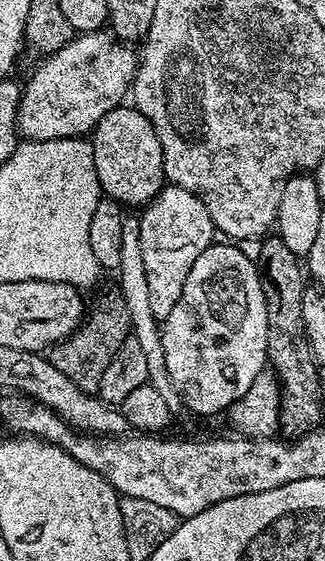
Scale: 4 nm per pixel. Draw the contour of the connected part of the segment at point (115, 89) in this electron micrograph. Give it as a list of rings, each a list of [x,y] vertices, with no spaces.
[[[111,30],[85,31],[77,34],[70,42],[58,49],[54,54],[41,58],[36,72],[23,84],[16,118],[17,132],[25,140],[37,139],[75,139],[84,137],[93,127],[110,113],[110,109],[121,106],[129,94],[132,80],[136,78],[138,66],[137,52],[132,52],[127,42],[121,41],[112,34]]]

